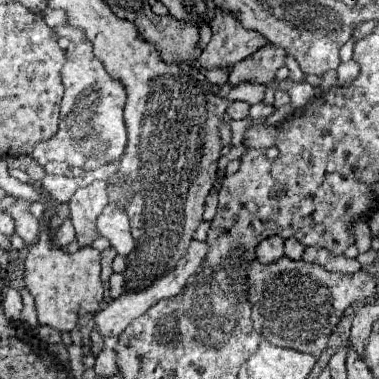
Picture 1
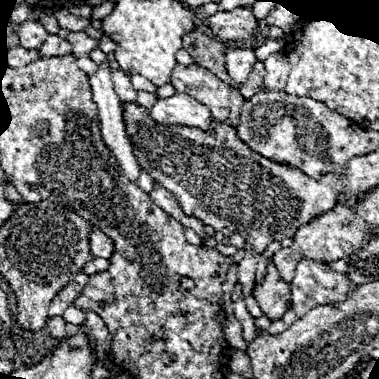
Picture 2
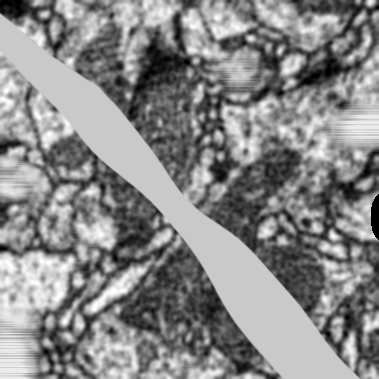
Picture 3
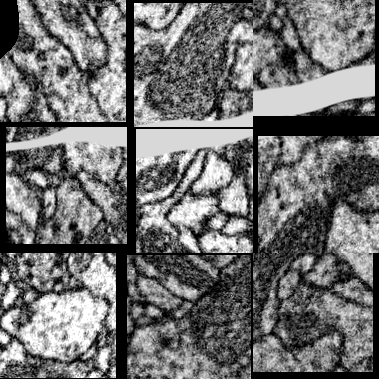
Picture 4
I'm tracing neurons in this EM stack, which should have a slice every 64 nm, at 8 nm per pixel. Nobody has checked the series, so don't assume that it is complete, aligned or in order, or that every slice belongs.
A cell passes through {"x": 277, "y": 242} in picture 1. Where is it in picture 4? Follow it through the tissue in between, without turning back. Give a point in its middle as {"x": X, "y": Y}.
{"x": 289, "y": 281}

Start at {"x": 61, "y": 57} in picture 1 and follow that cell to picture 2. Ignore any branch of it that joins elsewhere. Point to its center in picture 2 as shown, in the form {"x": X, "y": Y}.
{"x": 347, "y": 65}

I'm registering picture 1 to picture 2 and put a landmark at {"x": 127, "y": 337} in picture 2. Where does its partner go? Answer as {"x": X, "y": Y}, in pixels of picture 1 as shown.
{"x": 350, "y": 192}

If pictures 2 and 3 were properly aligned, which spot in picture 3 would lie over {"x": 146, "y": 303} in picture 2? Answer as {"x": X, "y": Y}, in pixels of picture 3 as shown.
{"x": 300, "y": 168}

